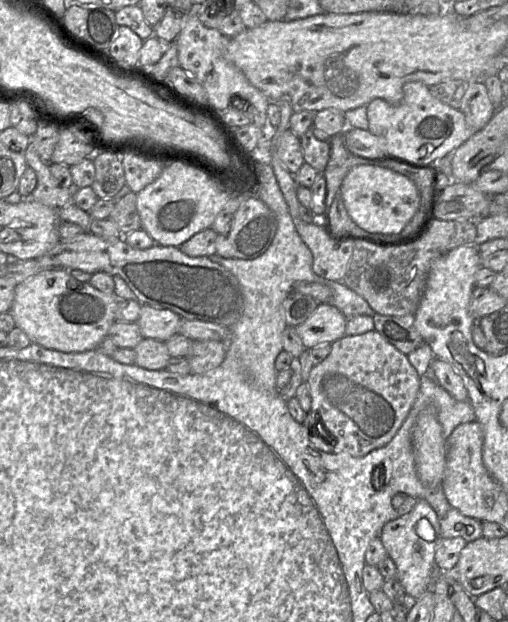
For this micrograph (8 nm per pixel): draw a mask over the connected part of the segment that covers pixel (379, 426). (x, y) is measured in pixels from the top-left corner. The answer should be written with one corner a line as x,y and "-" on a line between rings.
372,330
360,335
343,336
333,342
331,344
331,352
321,363
312,367
306,383
311,393
311,411
318,414
322,427
328,433
329,437
335,438
334,453
348,453
354,457
363,457
375,449
384,447
396,435
416,400
420,388
420,376
409,362
407,355
401,353
395,346
387,342
380,333

